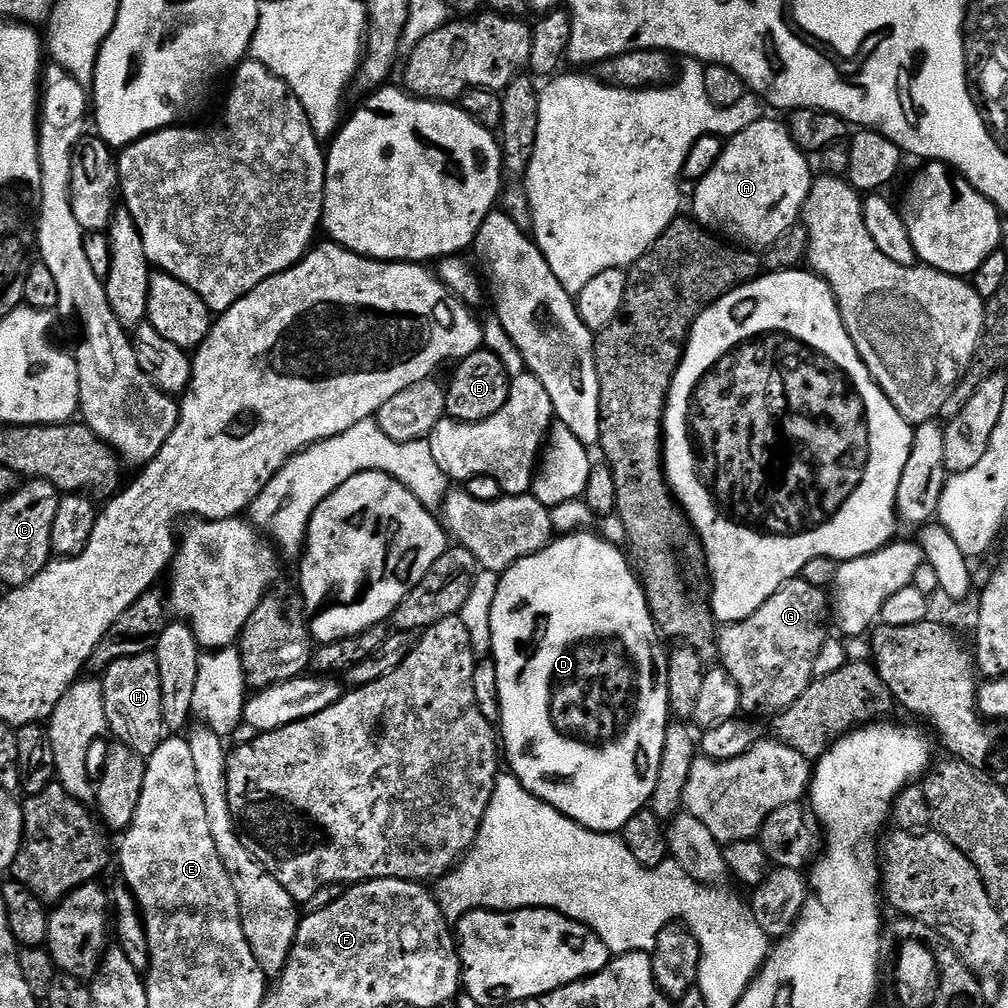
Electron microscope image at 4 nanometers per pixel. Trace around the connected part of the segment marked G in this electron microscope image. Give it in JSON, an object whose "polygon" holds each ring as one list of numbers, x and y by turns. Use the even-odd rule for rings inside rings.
{"polygon":[[797,578,783,584,750,618,719,629,718,664,738,686,745,713,789,711,812,684,814,658,829,639,829,593]]}

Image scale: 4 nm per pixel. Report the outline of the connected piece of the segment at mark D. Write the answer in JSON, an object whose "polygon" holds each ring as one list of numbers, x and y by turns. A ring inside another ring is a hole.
{"polygon":[[581,530,561,535,553,539,548,547,540,552,535,552,533,556,522,558,514,566,507,568,499,577,500,585,496,588,496,593,492,596,492,609,488,612,488,628,492,631,492,652,491,659,496,662,498,670,498,694,500,695,500,723,499,731,502,733,502,748,508,751,508,764,511,775,520,779,520,784,530,794,534,794,538,799,549,804,554,810,558,810,564,816,569,816,576,824,581,824,584,828,589,828,591,832,602,832,605,834,619,833,634,818,634,814,645,811,649,807,652,795,654,794,654,782,658,782,658,766,662,766,662,742,666,742,666,730,670,723,670,713,668,711,668,665,666,663,665,649,660,649,661,633,658,631,652,611,648,608,648,599,644,593,644,586,640,583,629,557,623,551,619,552,608,540,603,540,600,536,595,536,595,531]]}

